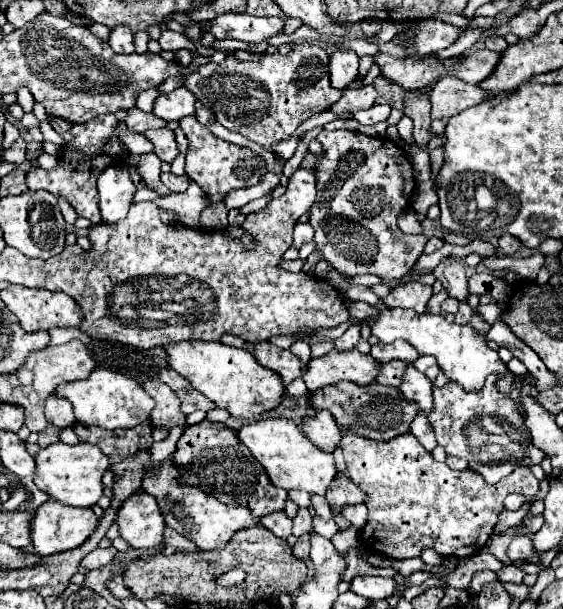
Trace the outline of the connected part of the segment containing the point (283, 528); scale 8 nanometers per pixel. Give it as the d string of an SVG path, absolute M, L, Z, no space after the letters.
M280 511L280 513L270 513L268 517L260 517L260 525L264 525L268 531L272 531L276 537L286 539L292 533L292 519Z

